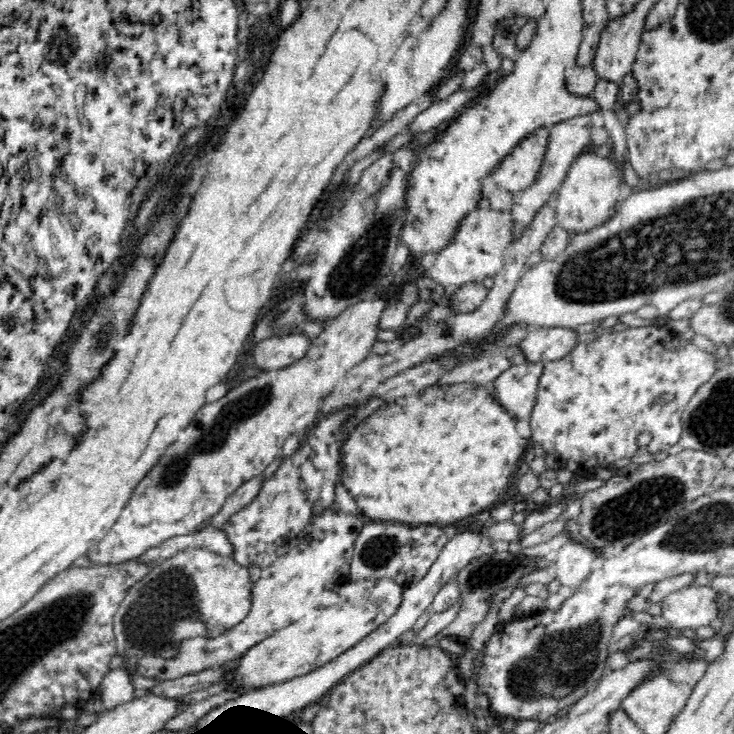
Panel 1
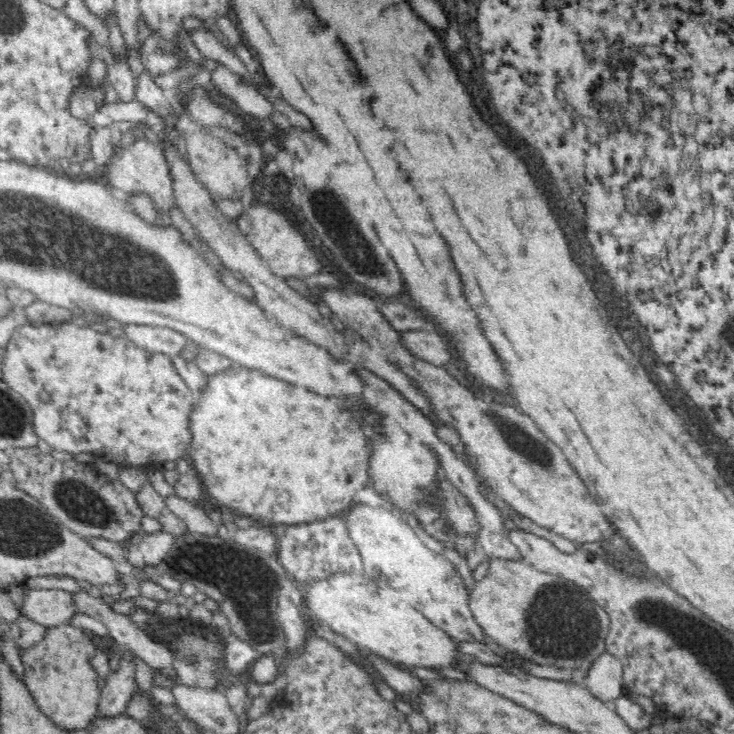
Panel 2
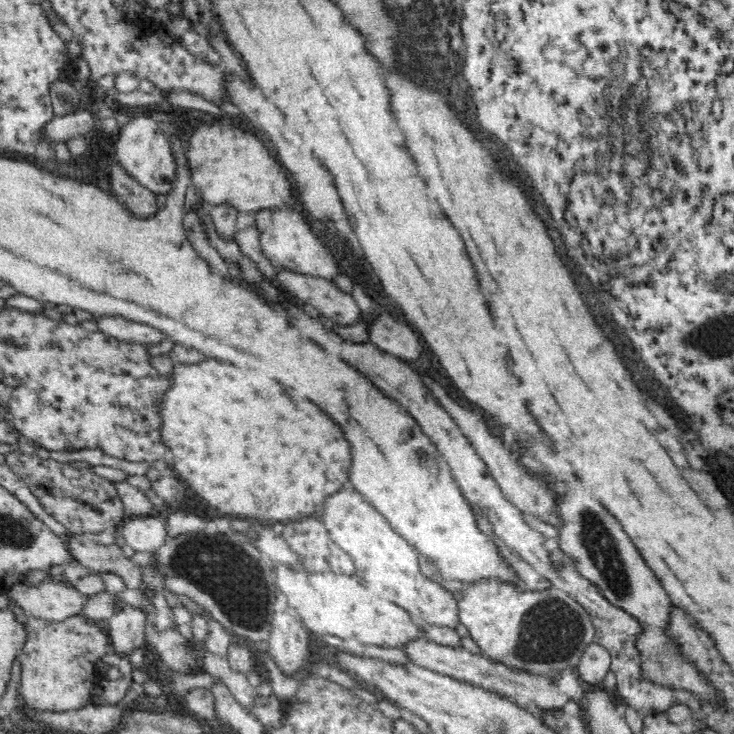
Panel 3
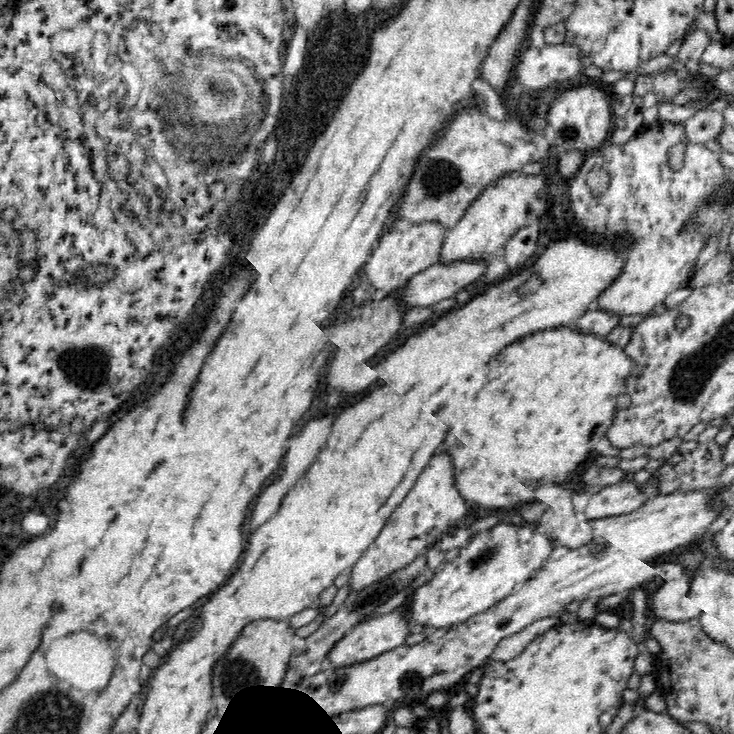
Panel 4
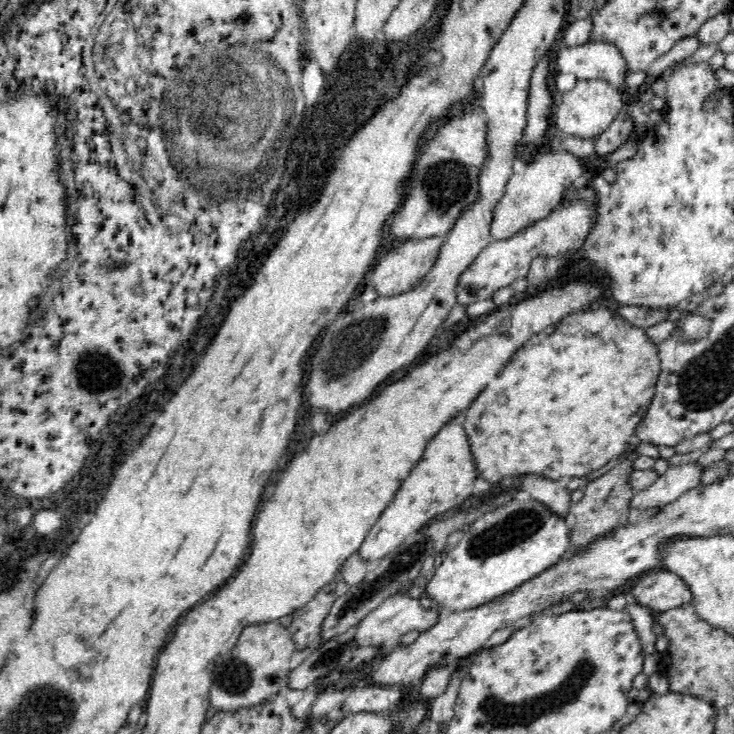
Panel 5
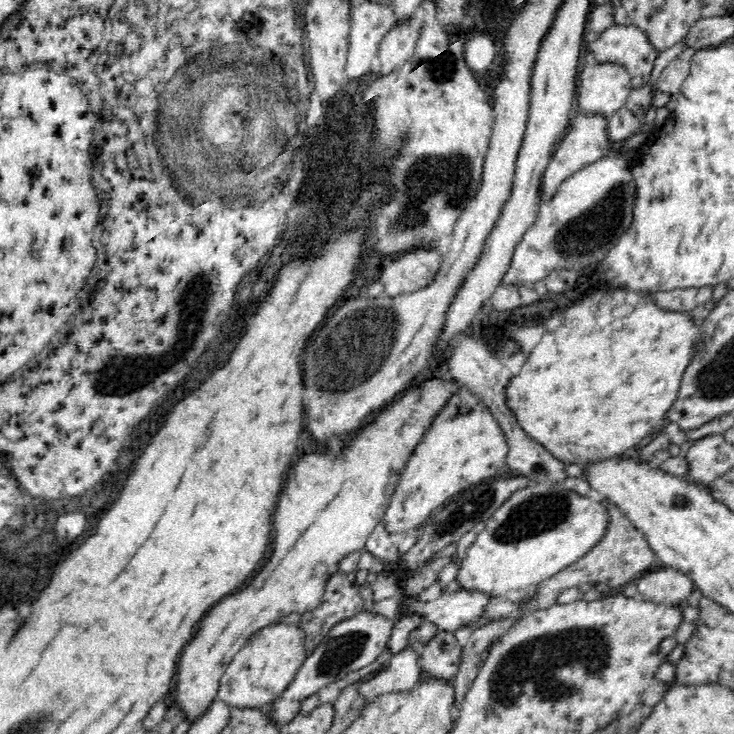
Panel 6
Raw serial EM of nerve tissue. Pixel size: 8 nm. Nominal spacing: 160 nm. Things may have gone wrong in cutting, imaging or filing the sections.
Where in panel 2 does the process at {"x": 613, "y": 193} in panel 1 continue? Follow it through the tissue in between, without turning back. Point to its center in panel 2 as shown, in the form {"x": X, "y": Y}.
{"x": 142, "y": 168}

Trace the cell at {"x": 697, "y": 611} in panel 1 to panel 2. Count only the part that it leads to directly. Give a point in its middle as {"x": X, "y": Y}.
{"x": 53, "y": 607}

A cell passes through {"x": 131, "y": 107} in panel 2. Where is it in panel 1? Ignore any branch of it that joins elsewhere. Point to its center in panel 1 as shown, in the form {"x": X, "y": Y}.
{"x": 445, "y": 185}

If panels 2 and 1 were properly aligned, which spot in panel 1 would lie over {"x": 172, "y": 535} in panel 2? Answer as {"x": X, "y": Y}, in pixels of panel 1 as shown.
{"x": 561, "y": 535}

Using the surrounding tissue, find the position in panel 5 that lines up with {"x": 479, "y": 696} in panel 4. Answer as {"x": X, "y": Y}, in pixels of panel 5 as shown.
{"x": 470, "y": 689}

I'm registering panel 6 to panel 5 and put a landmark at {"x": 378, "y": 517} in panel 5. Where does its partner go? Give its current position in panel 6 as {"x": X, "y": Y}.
{"x": 385, "y": 512}

